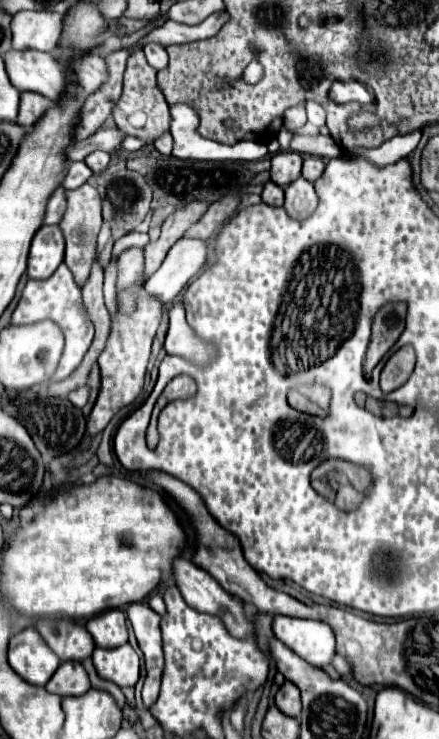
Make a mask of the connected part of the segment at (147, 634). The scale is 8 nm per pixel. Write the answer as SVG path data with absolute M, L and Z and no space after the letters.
M132 603L128 607L128 619L136 633L138 645L144 651L146 659L146 681L142 689L142 701L150 707L158 699L162 667L164 667L164 653L162 653L162 633L160 633L160 615L154 613L144 603Z

